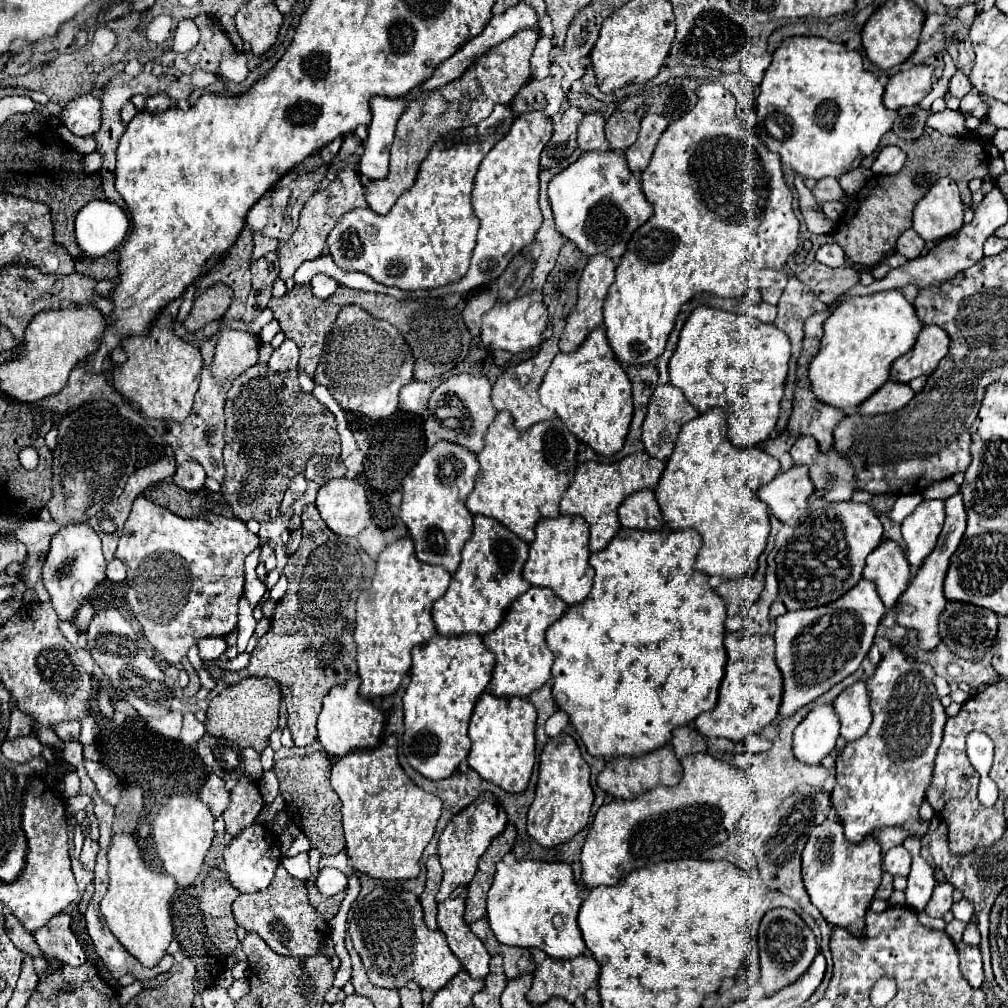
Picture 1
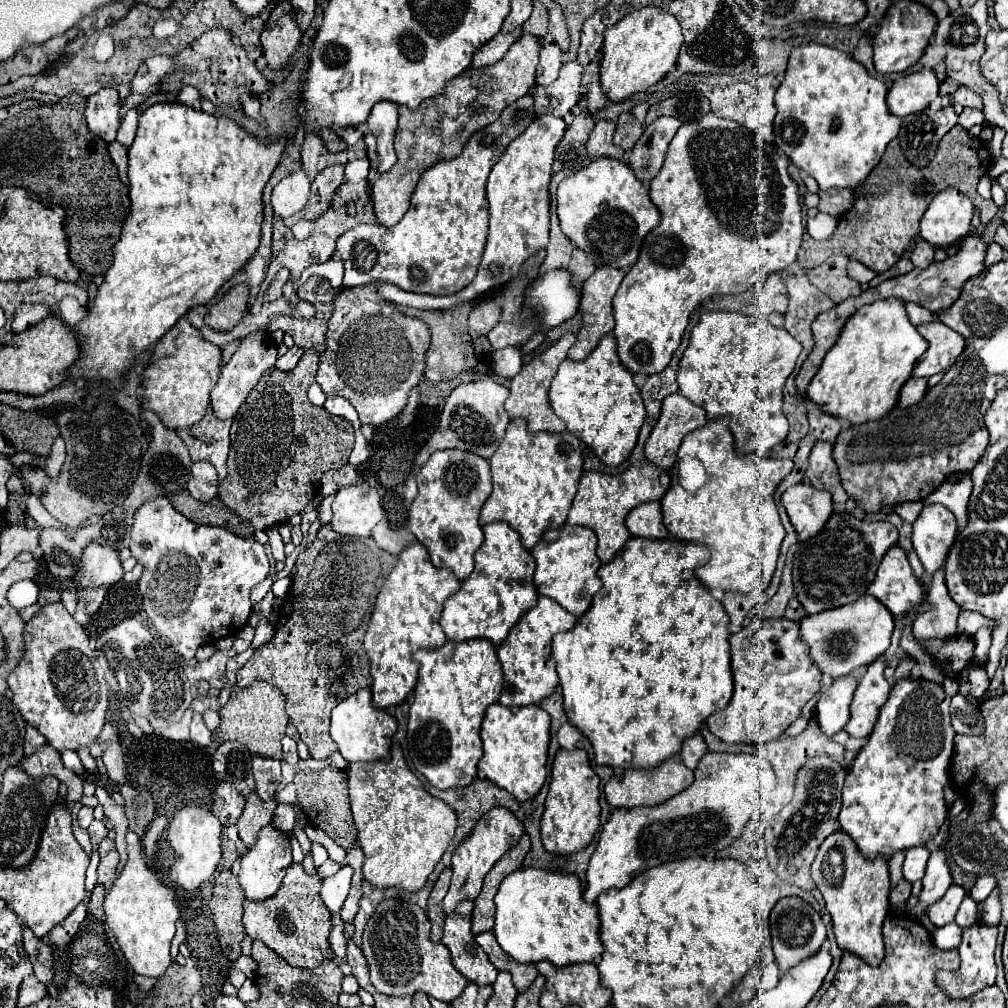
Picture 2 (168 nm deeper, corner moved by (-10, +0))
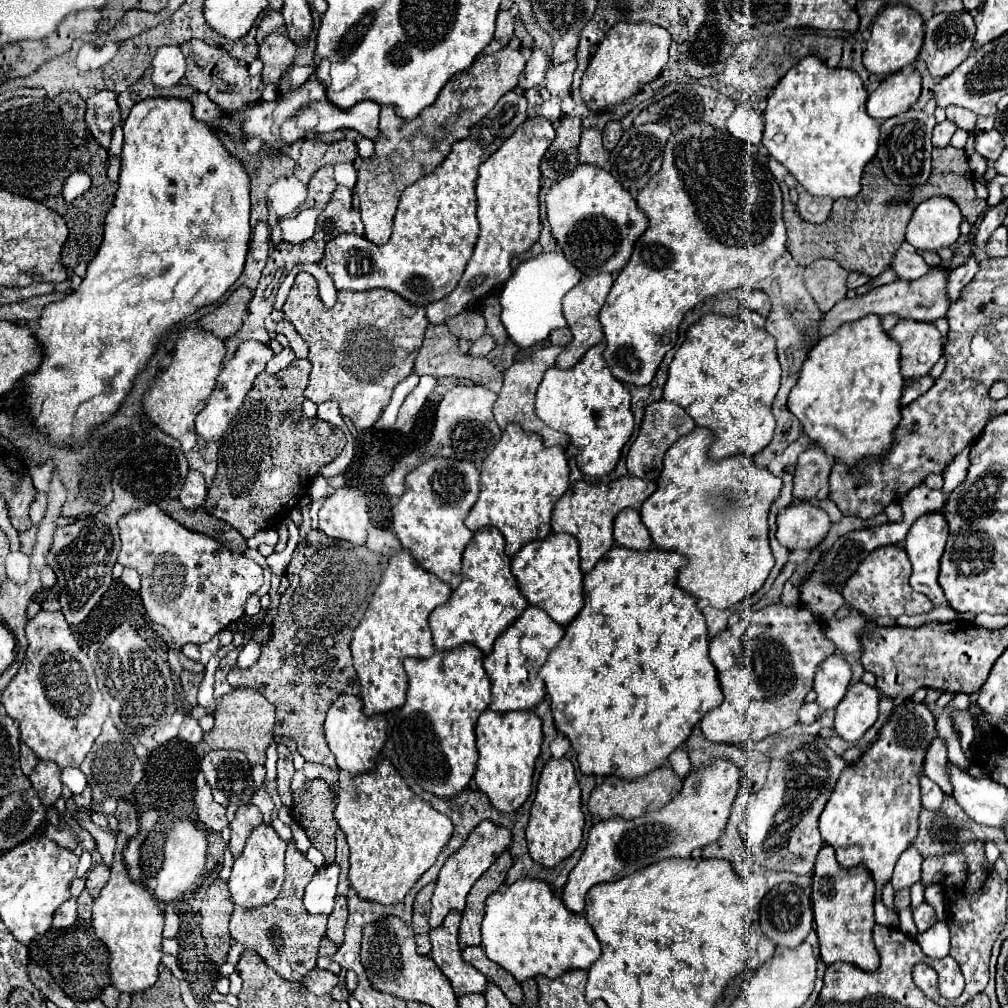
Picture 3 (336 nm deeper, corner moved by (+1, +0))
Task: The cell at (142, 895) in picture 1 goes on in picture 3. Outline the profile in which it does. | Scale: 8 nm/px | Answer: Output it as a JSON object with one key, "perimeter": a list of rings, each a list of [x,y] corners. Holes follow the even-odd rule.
{"perimeter":[[[123,832],[117,834],[115,858],[111,864],[111,878],[107,886],[101,890],[99,898],[93,902],[93,928],[99,940],[109,950],[109,968],[111,968],[111,986],[119,992],[135,994],[147,990],[157,982],[157,968],[161,964],[161,932],[163,932],[163,912],[157,906],[157,900],[151,896],[143,884],[133,882],[127,874],[127,866],[123,862],[123,850],[127,846],[127,836]]]}

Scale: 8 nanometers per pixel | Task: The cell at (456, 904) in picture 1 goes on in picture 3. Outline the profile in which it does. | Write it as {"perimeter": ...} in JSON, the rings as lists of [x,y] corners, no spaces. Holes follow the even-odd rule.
{"perimeter":[[[449,912],[443,924],[429,932],[431,940],[431,952],[429,956],[435,960],[439,970],[449,978],[453,992],[457,996],[479,992],[483,994],[487,988],[485,976],[465,964],[461,958],[461,950],[457,946],[457,932],[459,932],[461,912]]]}

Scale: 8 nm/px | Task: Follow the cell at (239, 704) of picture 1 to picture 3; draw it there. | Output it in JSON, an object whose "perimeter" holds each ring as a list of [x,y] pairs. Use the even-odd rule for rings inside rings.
{"perimeter":[[[235,688],[231,694],[217,698],[215,708],[215,726],[209,734],[203,736],[211,750],[239,750],[247,756],[251,766],[265,762],[265,750],[273,742],[273,722],[275,722],[275,708],[269,704],[257,690],[249,688]]]}

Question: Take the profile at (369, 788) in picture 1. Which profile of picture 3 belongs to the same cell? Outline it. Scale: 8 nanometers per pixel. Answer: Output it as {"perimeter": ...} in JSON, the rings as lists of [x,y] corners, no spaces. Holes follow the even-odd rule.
{"perimeter":[[[381,760],[373,772],[351,776],[349,772],[339,772],[339,792],[337,792],[337,808],[335,820],[339,828],[347,836],[347,844],[351,848],[351,868],[349,882],[355,888],[357,896],[363,900],[379,902],[379,904],[399,904],[405,894],[413,888],[413,884],[427,872],[445,844],[453,834],[451,820],[431,808],[425,800],[415,796],[405,780],[399,776],[391,760]]]}

